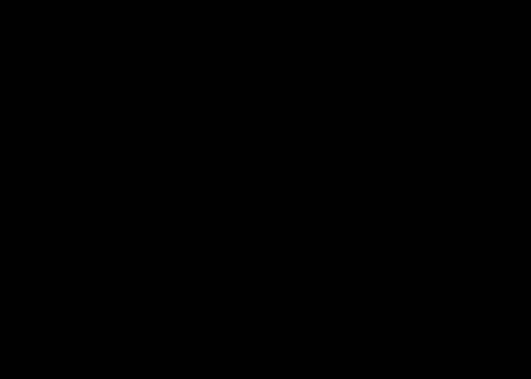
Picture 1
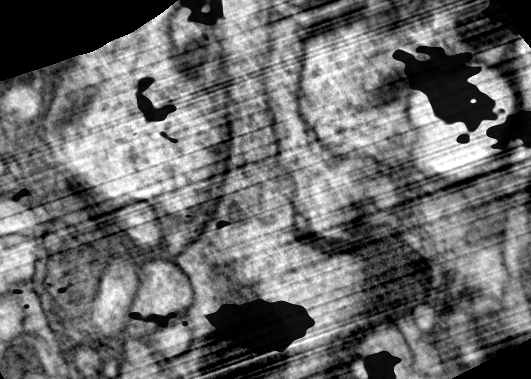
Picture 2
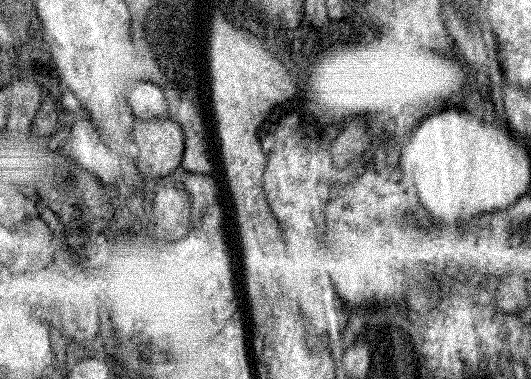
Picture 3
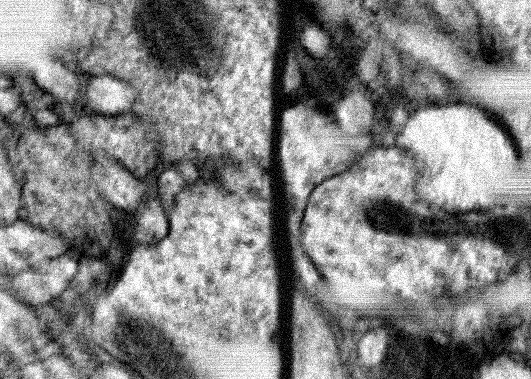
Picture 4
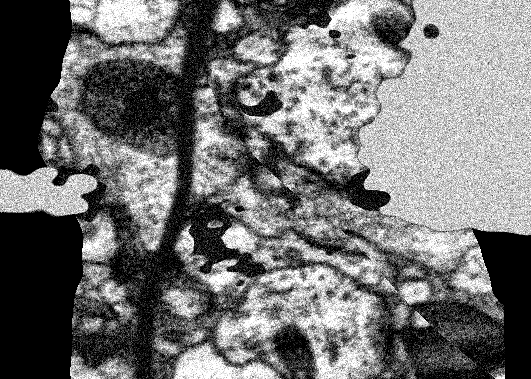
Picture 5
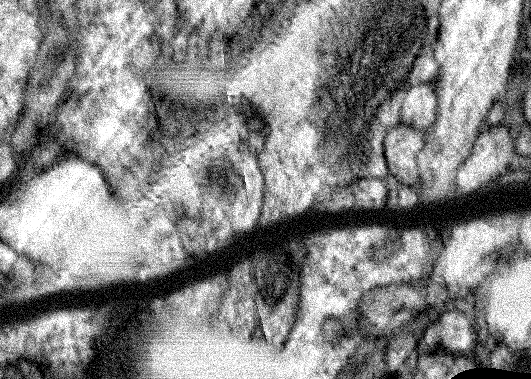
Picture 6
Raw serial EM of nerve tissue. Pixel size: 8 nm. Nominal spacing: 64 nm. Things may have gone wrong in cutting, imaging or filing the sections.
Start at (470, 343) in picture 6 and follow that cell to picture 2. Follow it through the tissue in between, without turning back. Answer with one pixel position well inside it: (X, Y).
(21, 101)

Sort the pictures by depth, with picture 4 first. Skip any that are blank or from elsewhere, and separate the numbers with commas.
4, 5, 2, 3, 6

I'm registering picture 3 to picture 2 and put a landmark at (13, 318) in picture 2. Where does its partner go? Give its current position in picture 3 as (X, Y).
(3, 189)

